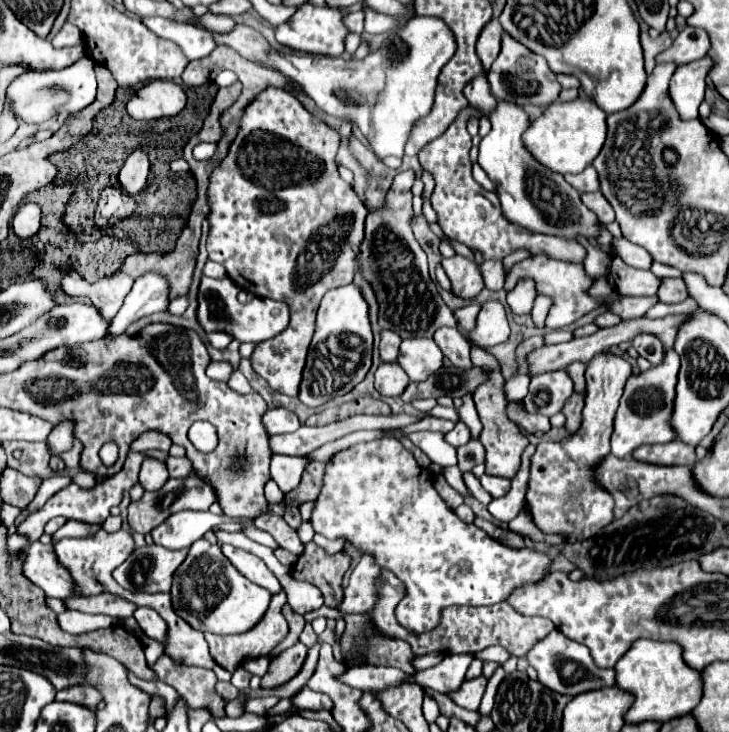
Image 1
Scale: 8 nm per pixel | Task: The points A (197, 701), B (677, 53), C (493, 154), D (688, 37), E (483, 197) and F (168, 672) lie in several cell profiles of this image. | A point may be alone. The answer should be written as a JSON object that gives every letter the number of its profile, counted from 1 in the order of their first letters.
{"A":1,"B":2,"C":3,"D":2,"E":4,"F":1}

